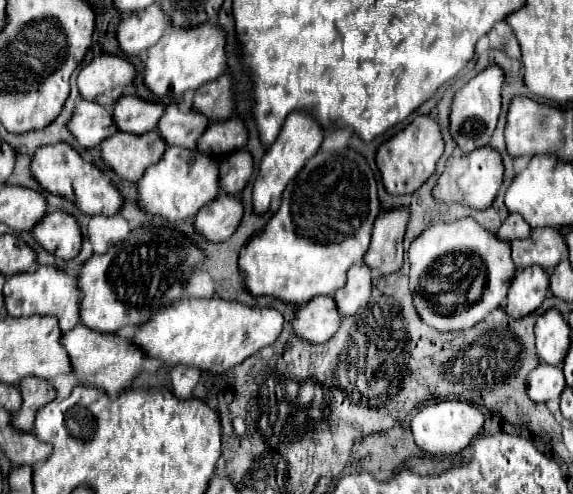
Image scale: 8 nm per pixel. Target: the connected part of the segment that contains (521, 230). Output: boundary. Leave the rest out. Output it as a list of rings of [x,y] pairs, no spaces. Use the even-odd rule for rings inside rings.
[[[509,213],[505,223],[501,225],[501,229],[497,231],[497,237],[503,241],[527,239],[527,235],[531,235],[531,227],[527,227],[527,221],[523,221],[523,217],[515,215],[515,213]]]

